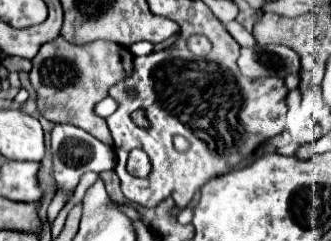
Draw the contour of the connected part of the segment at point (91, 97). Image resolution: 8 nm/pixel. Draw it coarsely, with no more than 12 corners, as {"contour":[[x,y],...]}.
{"contour":[[61,35],[31,61],[43,117],[112,146],[95,105],[133,75],[111,41]]}

